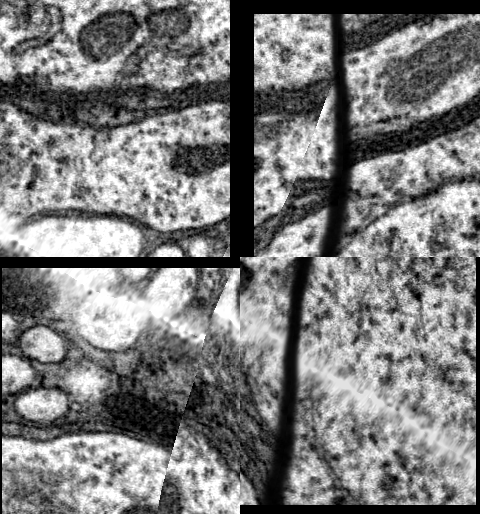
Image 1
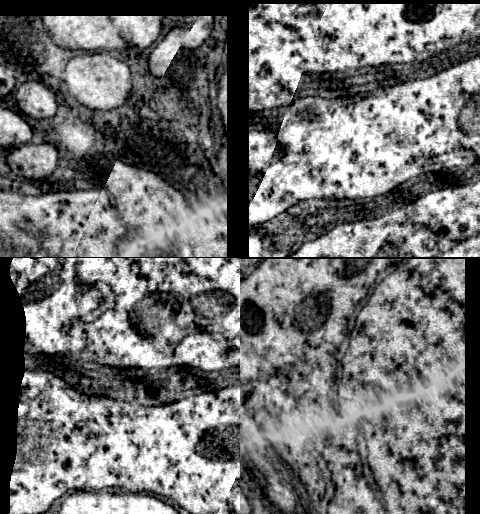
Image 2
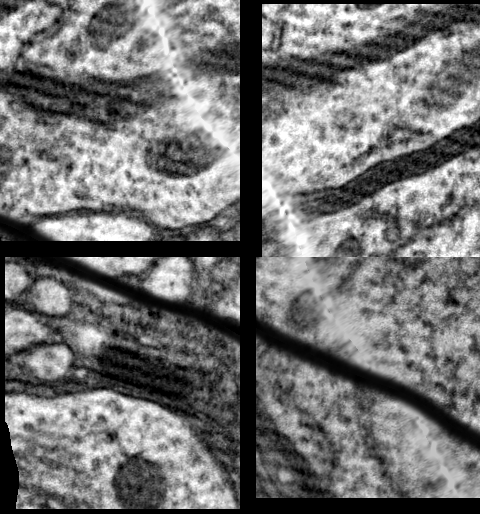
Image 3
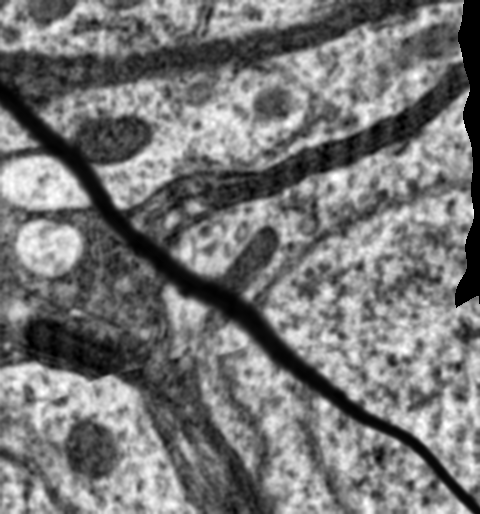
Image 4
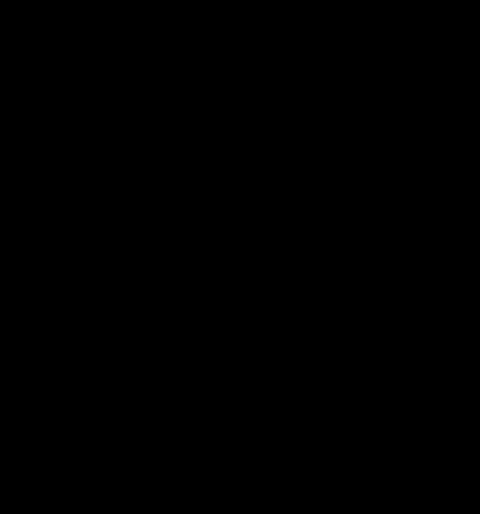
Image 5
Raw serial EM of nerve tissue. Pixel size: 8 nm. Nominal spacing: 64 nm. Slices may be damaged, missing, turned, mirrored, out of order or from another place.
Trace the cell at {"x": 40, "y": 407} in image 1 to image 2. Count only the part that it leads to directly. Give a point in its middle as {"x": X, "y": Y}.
{"x": 35, "y": 162}

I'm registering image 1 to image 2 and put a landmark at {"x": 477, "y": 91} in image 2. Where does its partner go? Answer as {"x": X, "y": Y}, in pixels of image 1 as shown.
{"x": 414, "y": 57}

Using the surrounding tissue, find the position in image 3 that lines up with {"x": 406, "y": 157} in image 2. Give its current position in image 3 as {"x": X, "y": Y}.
{"x": 364, "y": 147}

